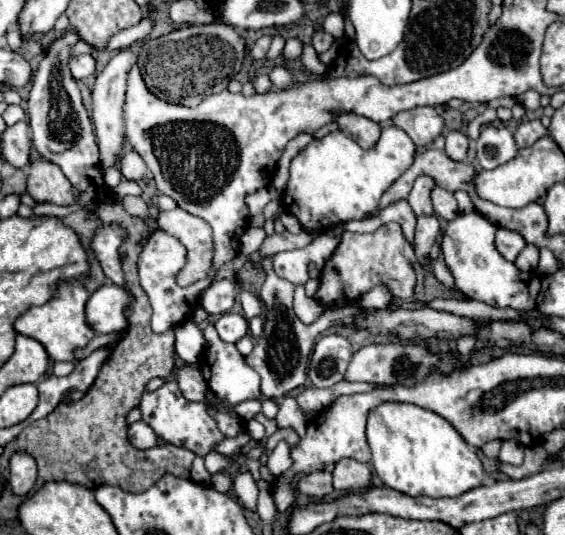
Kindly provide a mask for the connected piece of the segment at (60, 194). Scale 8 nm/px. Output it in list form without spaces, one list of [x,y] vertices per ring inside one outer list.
[[[36,159],[30,163],[28,175],[28,189],[26,189],[38,203],[56,203],[56,205],[70,205],[76,201],[74,187],[68,183],[66,175],[54,163],[46,159]]]

